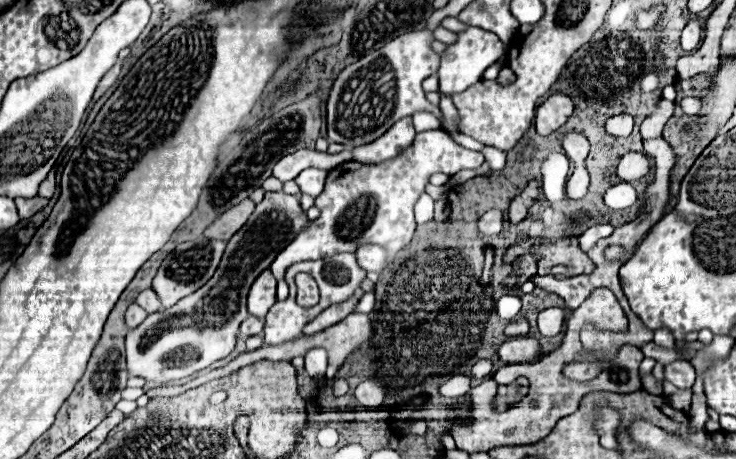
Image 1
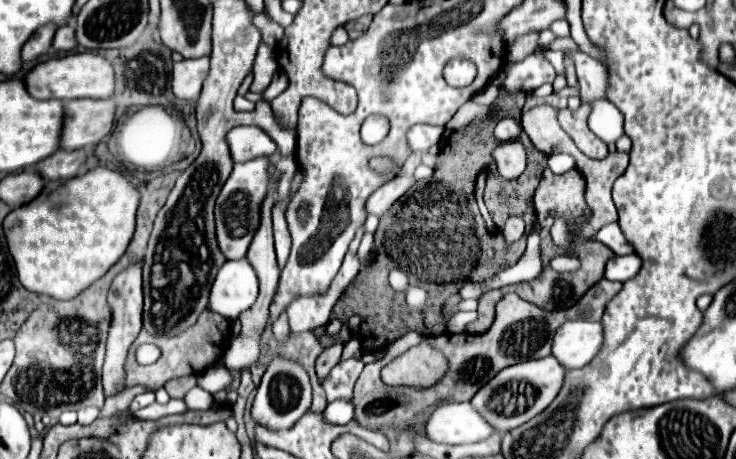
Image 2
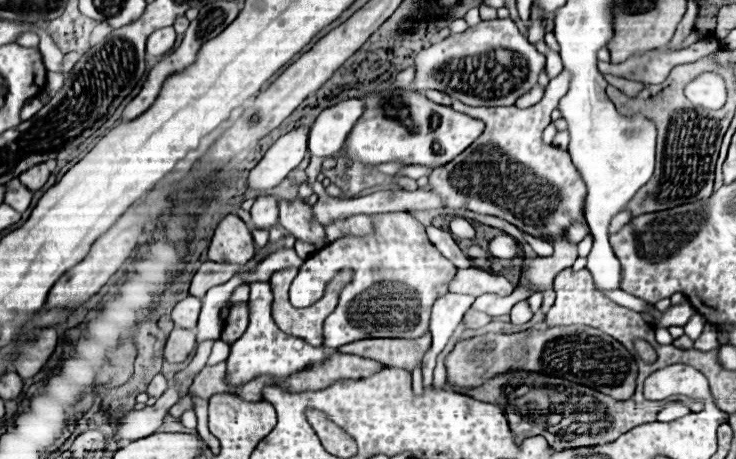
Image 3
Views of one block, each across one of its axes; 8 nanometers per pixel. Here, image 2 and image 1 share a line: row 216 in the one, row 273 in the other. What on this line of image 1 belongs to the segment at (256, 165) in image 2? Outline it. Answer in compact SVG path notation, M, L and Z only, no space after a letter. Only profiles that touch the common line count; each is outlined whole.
M266 192L264 200L256 204L256 210L246 226L230 238L216 274L198 292L184 296L178 304L164 312L150 314L138 328L128 332L128 374L154 382L156 386L164 386L184 380L226 358L236 346L242 320L248 318L246 296L252 282L260 276L260 272L270 268L278 252L282 252L282 248L286 248L286 244L290 244L290 240L294 240L306 224L310 224L310 220L300 208L296 196Z

